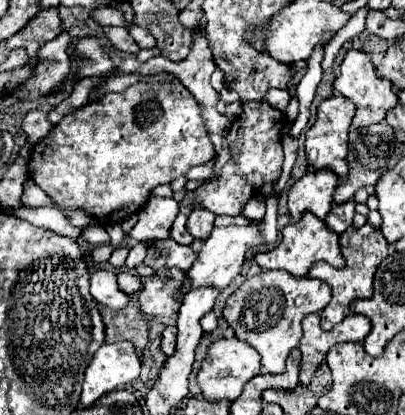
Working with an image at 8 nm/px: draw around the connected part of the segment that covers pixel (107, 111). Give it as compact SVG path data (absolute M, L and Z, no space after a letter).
M138 82L124 92L107 93L66 114L32 150L28 160L32 182L38 184L60 210L84 210L100 224L126 220L150 200L156 186L170 184L190 168L206 164L216 156L196 100L178 82Z

